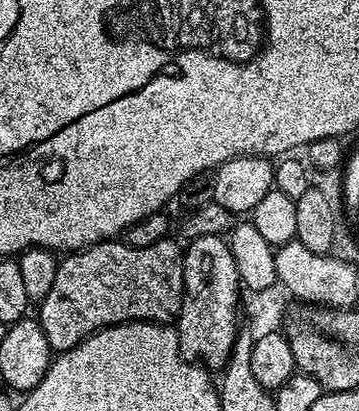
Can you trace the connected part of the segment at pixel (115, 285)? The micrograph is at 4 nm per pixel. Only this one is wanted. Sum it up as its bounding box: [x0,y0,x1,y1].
[37,238,184,353]

